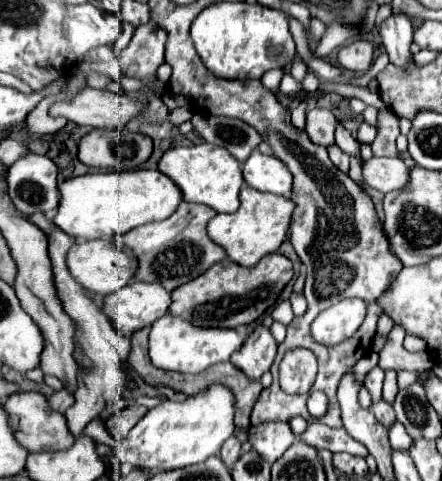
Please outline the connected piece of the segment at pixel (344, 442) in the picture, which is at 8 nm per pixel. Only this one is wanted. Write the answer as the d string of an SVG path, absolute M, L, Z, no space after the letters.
M310 422L306 432L300 434L300 438L318 450L328 448L330 452L348 452L354 456L368 454L366 446L360 444L358 440L350 438L344 428L330 428L330 426L324 426L320 422Z

